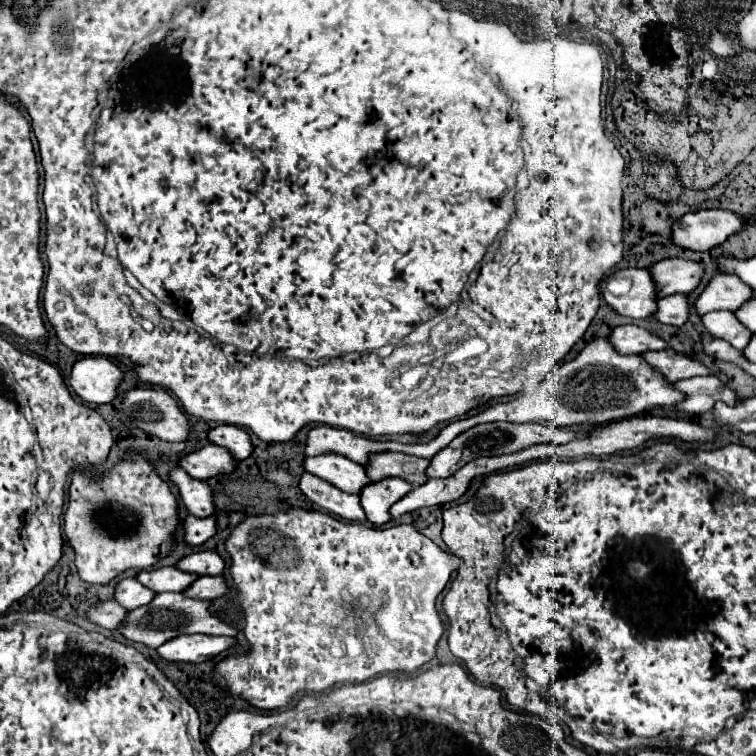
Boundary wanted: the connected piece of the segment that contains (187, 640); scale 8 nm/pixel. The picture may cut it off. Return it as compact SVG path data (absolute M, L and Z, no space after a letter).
M176 636L156 648L158 656L170 662L204 662L234 646L228 636Z

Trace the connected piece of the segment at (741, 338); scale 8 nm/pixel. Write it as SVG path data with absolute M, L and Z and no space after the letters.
M708 312L702 316L702 324L714 338L728 340L736 350L744 350L752 338L752 332L748 332L732 312Z

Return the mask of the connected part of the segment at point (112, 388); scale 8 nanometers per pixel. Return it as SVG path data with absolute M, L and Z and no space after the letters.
M86 356L76 360L70 374L72 390L92 404L106 404L116 398L116 388L122 380L118 364L106 356Z

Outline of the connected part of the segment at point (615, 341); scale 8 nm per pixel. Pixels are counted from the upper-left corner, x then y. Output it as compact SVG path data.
M626 324L618 326L612 330L608 336L608 342L614 346L614 350L622 356L628 354L644 354L648 350L664 350L666 342L648 330L636 326L636 324Z

